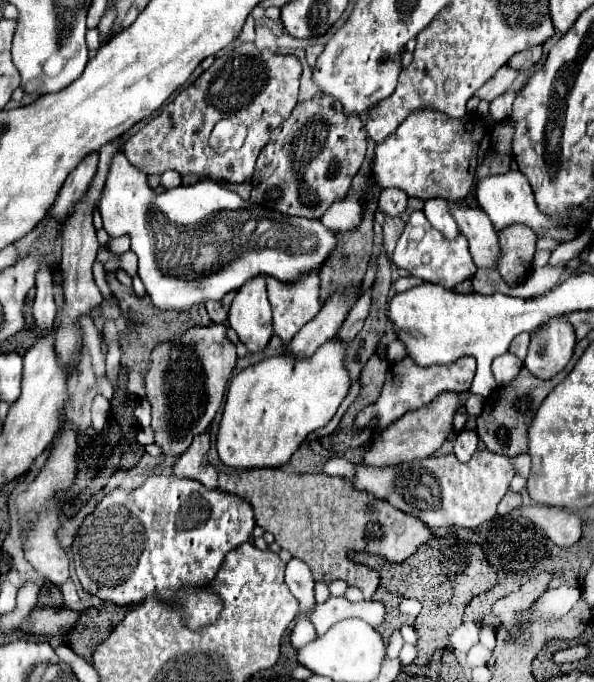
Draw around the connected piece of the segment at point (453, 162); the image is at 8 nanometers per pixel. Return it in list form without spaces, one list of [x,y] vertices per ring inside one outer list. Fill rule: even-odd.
[[[416,109],[386,141],[376,145],[372,175],[382,189],[396,187],[424,201],[430,197],[462,199],[472,191],[478,147],[484,133],[482,123],[466,129],[466,119],[450,119],[434,109]]]

